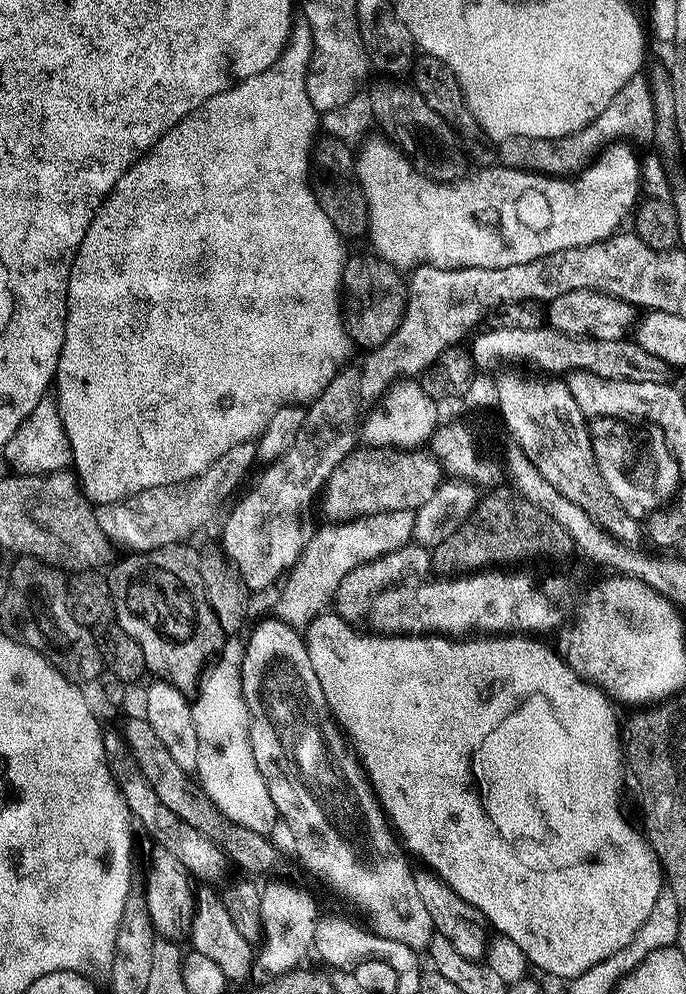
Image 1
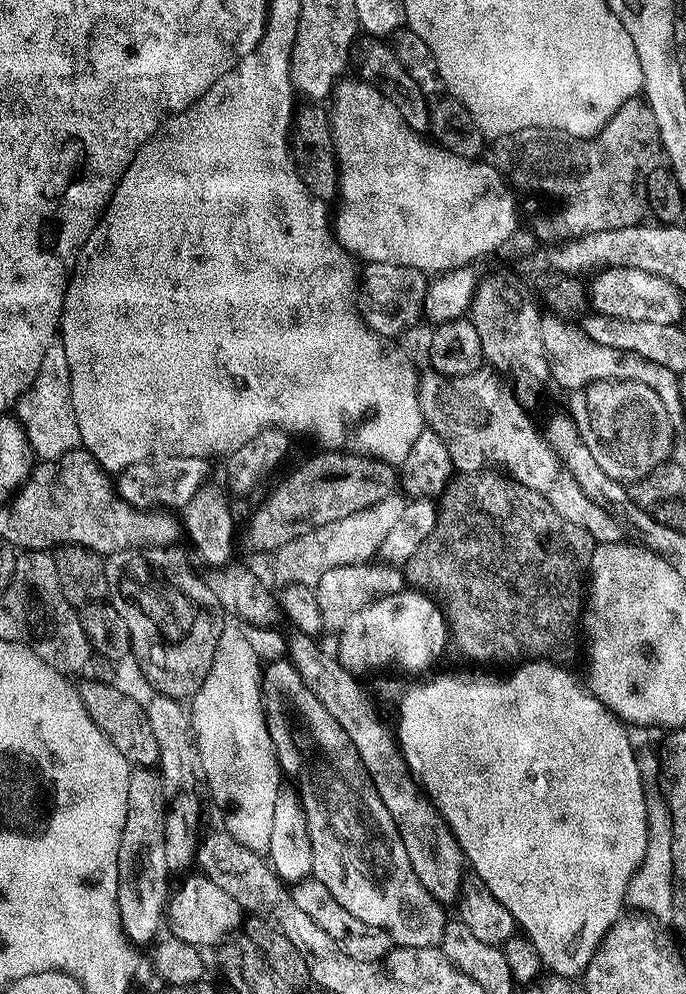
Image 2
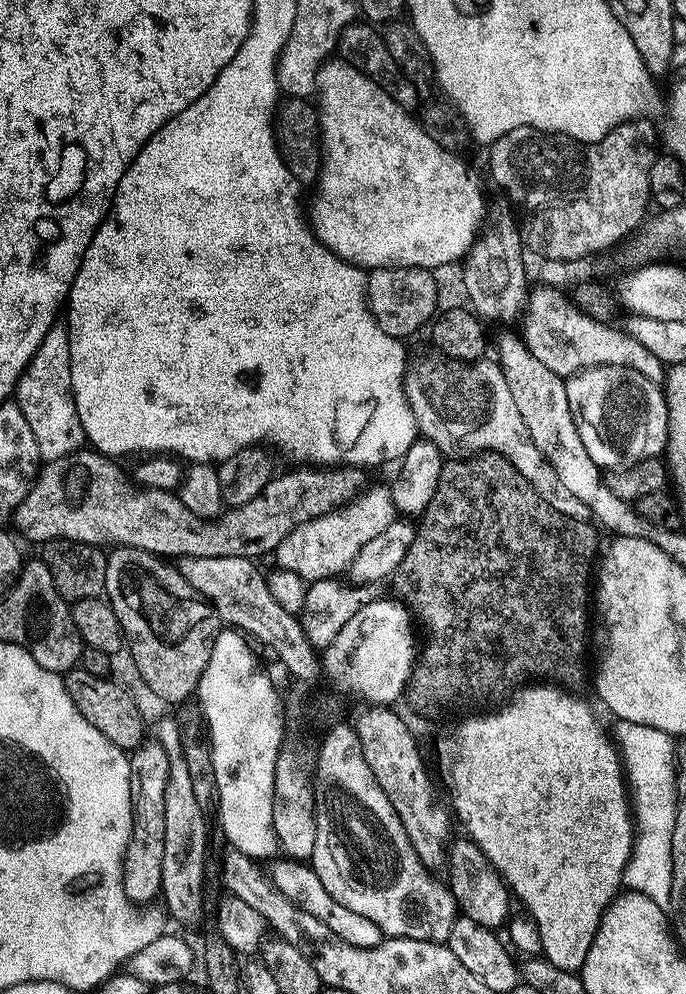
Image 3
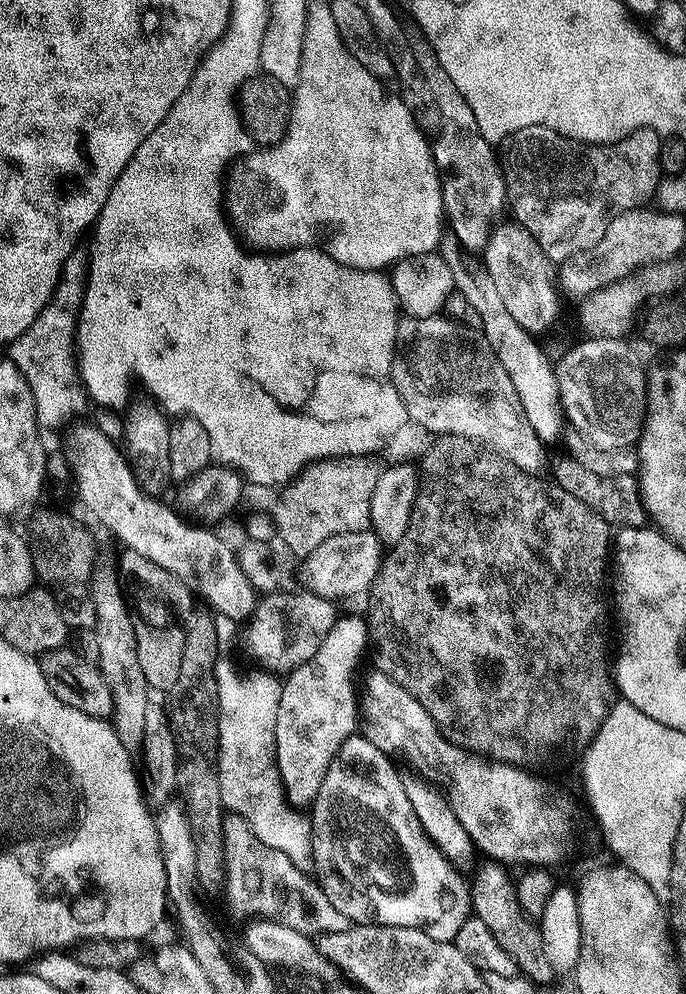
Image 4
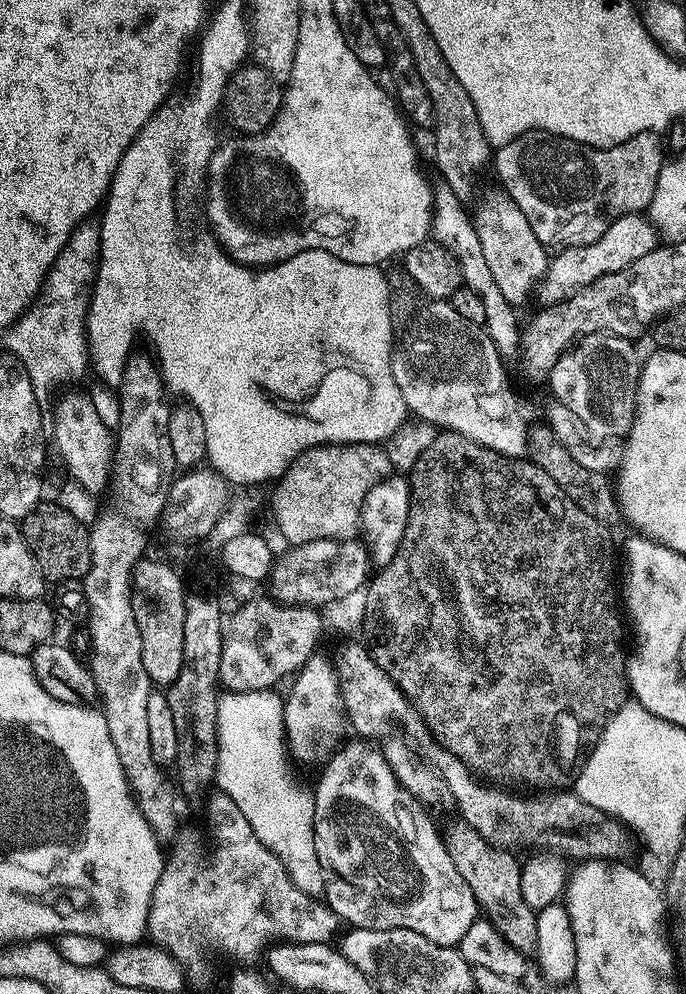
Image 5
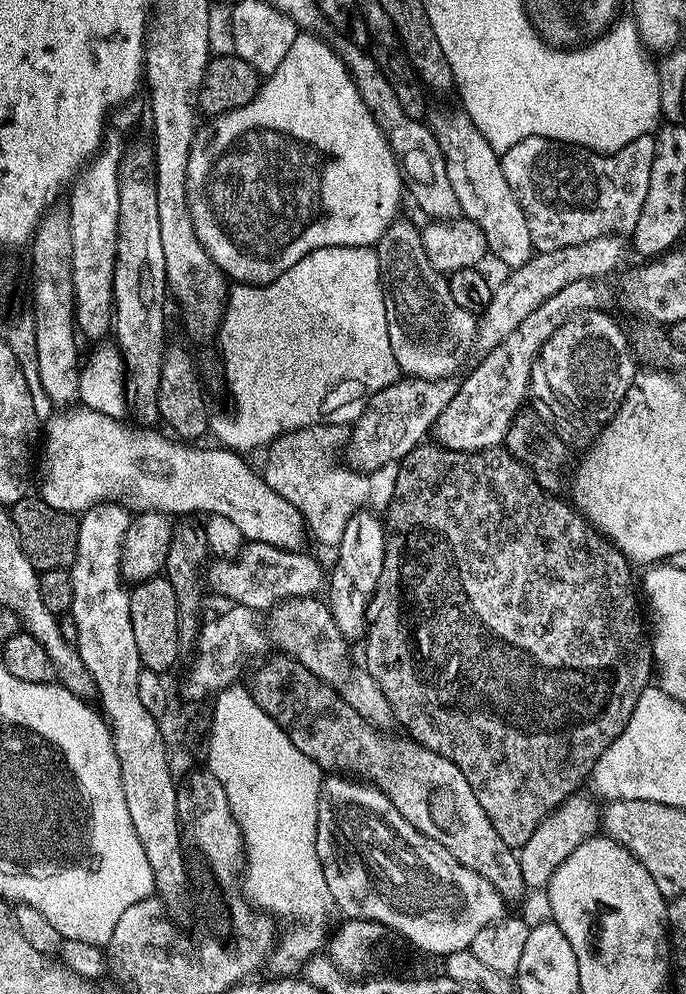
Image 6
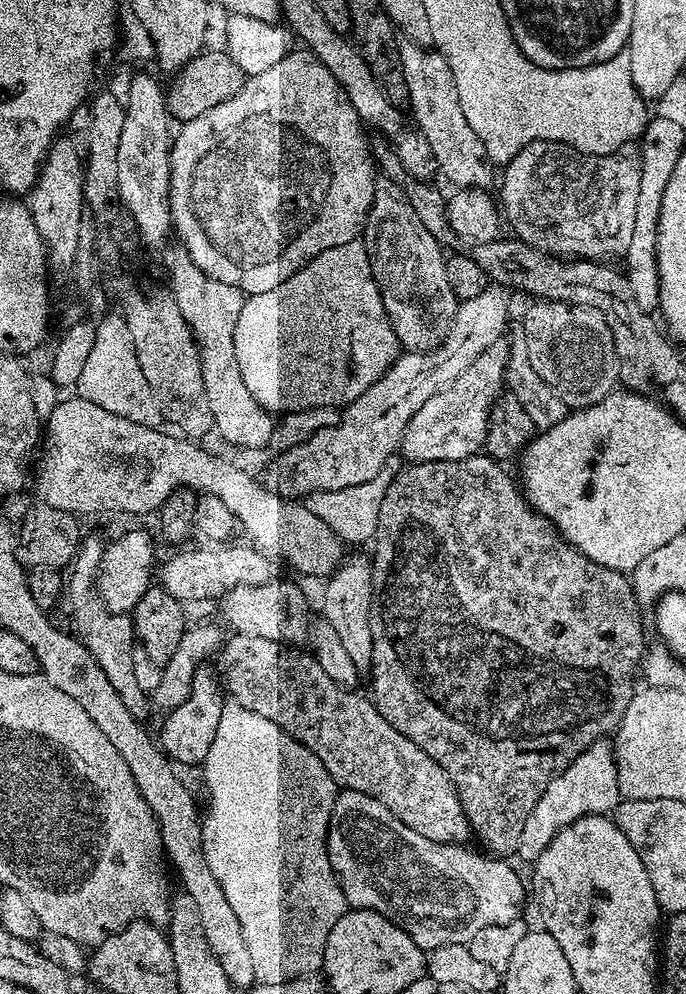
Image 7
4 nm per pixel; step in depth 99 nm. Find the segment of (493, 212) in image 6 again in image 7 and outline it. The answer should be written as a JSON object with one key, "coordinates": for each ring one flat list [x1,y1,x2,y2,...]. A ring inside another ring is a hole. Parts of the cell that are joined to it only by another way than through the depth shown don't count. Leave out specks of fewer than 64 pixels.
{"coordinates":[[408,42,400,49,400,61,408,87,407,107,412,108,411,119,426,142,430,142,439,175,448,176,449,182,456,188,487,189,494,168,483,142,478,134,474,134,474,126,470,126,470,122,466,122,466,114,462,114,462,102,458,102,458,90,448,59,439,50,427,52,419,43]]}

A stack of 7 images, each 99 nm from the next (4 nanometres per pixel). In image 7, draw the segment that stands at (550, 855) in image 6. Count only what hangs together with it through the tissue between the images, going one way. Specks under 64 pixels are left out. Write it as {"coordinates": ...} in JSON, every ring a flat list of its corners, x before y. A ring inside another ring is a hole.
{"coordinates":[[607,739,595,740,567,768,557,771,542,798,538,798,530,818,526,818,526,830,522,830,518,856,534,862,566,826,583,816,615,813,621,799,620,769,613,745]]}

